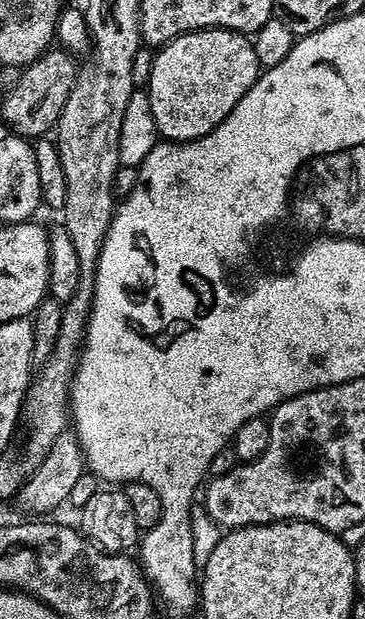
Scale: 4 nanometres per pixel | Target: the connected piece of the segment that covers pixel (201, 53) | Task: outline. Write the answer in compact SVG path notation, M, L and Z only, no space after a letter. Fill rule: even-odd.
M226 28L188 32L161 45L154 56L147 95L158 133L169 142L198 140L215 130L259 75L252 39Z

